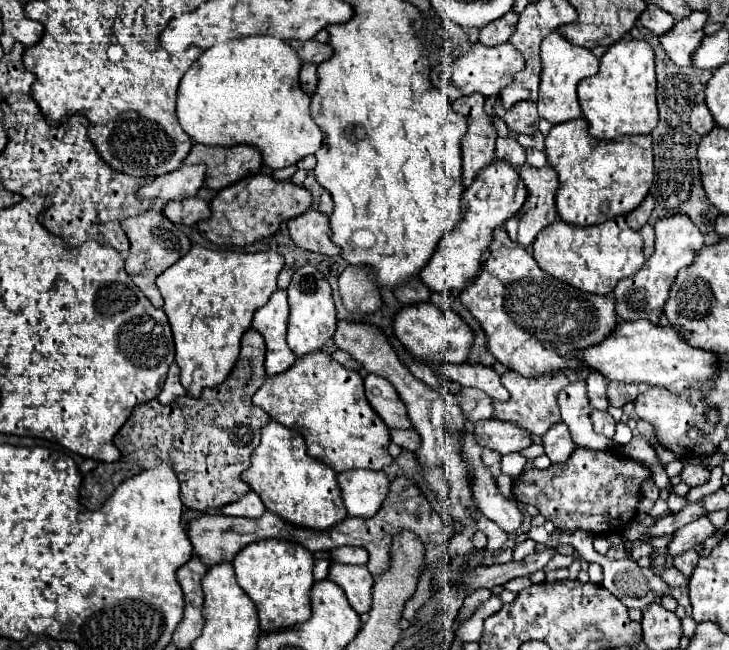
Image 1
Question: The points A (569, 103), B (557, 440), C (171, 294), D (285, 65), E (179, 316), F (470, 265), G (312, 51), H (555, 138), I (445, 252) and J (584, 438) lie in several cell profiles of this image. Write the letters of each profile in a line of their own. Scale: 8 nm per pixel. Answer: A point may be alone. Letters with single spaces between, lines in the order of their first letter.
A
B
C E
D
F I
G
H
J

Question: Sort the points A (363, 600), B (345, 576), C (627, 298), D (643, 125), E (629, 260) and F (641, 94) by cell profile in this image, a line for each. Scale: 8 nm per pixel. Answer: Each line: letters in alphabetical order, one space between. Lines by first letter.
A B
C
D F
E

